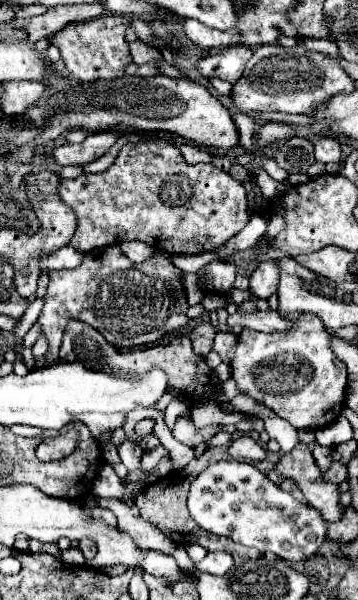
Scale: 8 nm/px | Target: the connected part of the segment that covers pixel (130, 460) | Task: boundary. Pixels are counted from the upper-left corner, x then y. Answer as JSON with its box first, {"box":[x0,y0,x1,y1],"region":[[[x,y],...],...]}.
{"box":[118,440,144,472],"region":[[[126,440],[118,447],[121,462],[128,471],[136,472],[140,465],[137,465],[137,457],[142,457],[144,450],[134,442]]]}

